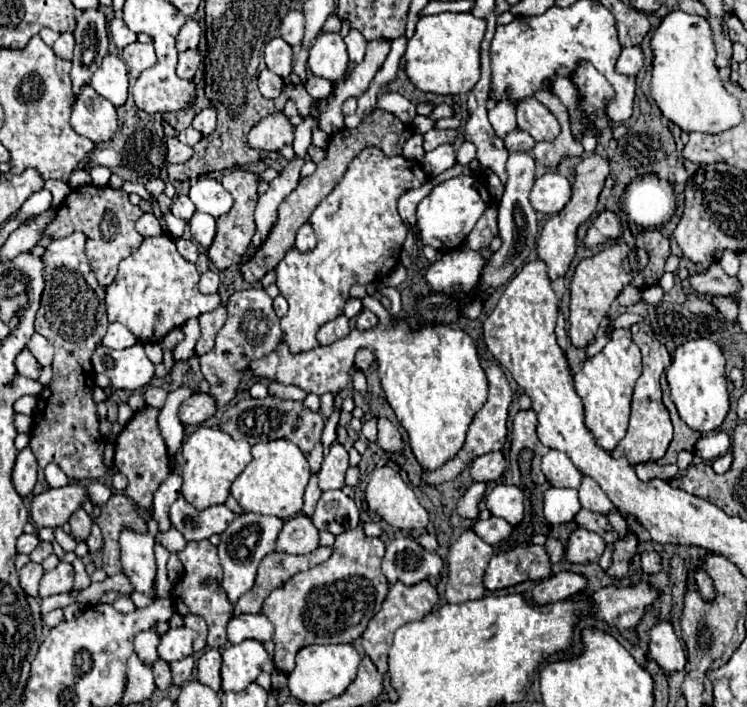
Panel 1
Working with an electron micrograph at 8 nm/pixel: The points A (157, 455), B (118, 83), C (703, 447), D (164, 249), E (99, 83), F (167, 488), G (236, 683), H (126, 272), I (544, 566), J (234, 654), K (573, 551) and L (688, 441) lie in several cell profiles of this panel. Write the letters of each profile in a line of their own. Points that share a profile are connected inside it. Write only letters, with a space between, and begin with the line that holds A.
A
B E
C
D H
F
G J
I
K
L

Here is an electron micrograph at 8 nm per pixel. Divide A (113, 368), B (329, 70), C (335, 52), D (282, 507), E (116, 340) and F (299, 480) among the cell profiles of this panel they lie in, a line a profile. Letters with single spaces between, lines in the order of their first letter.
A
B C
D F
E

